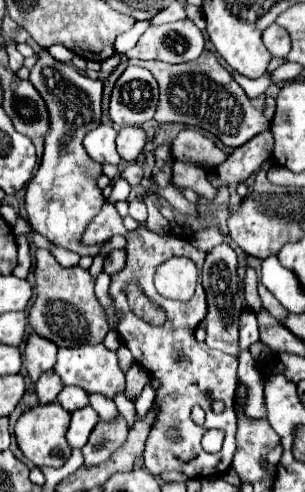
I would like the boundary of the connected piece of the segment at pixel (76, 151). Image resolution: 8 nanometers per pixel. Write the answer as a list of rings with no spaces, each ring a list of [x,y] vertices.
[[[48,50],[38,52],[38,62],[30,70],[30,82],[42,94],[50,112],[50,134],[44,140],[42,164],[26,190],[28,222],[36,232],[48,238],[54,246],[84,254],[80,244],[82,230],[92,220],[104,202],[96,178],[102,166],[96,164],[84,150],[82,138],[100,124],[102,116],[102,82],[80,74],[70,64],[62,64]]]

